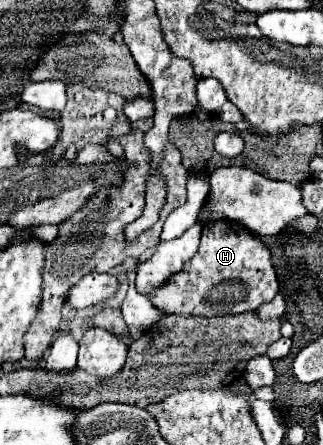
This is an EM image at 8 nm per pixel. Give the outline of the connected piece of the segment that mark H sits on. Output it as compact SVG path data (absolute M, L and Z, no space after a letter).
M215 220L203 226L197 254L181 272L169 276L167 286L159 284L149 294L149 300L163 314L213 318L257 310L261 304L273 300L277 288L279 280L269 248L247 228L229 220Z

